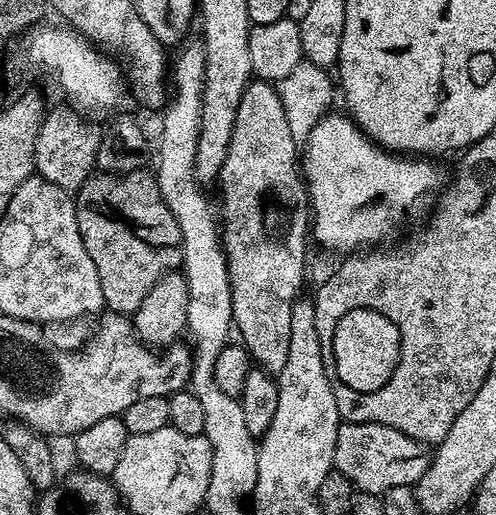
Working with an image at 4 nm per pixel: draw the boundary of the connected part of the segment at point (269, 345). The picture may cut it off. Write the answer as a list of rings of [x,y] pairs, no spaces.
[[[256,78],[244,87],[226,162],[220,167],[219,184],[224,191],[222,247],[232,287],[232,323],[235,331],[240,331],[239,343],[248,349],[249,357],[265,372],[278,374],[282,366],[286,366],[290,351],[290,314],[304,284],[304,255],[310,245],[310,205],[298,163],[298,143],[291,137],[279,95],[267,80]]]

